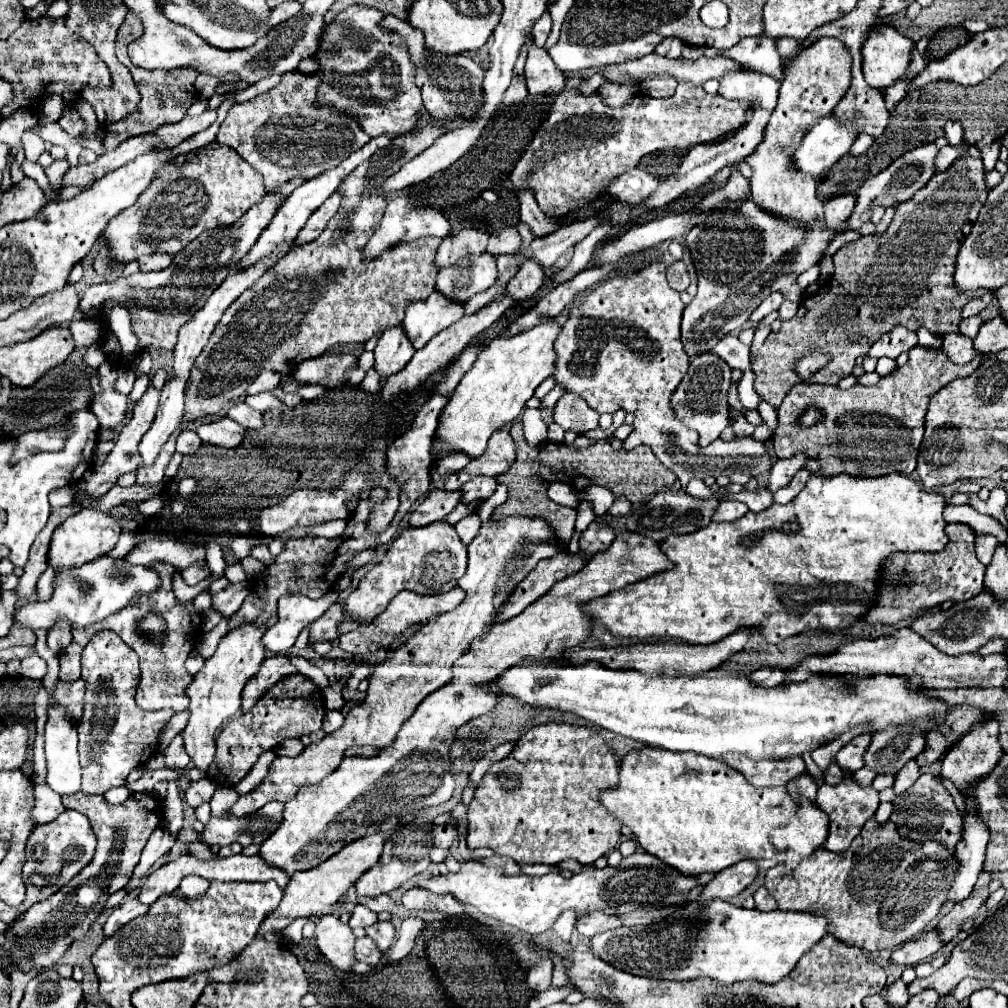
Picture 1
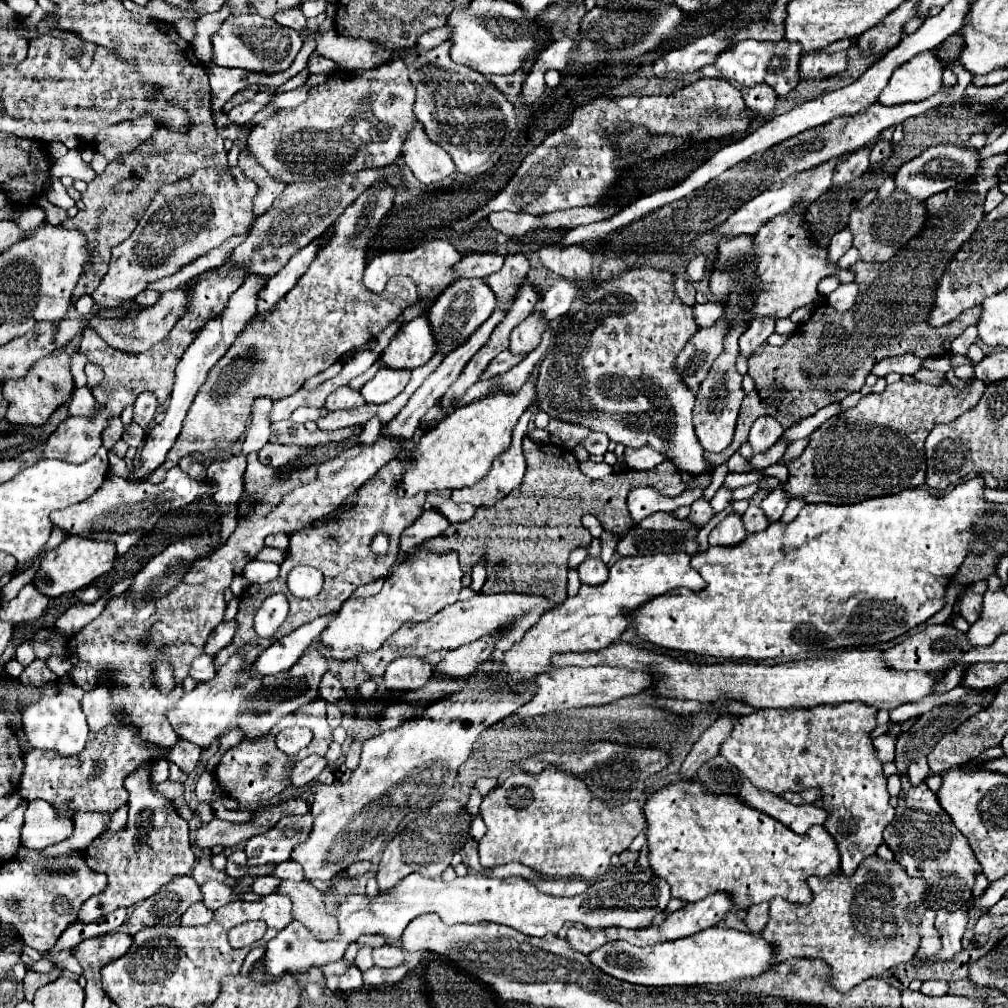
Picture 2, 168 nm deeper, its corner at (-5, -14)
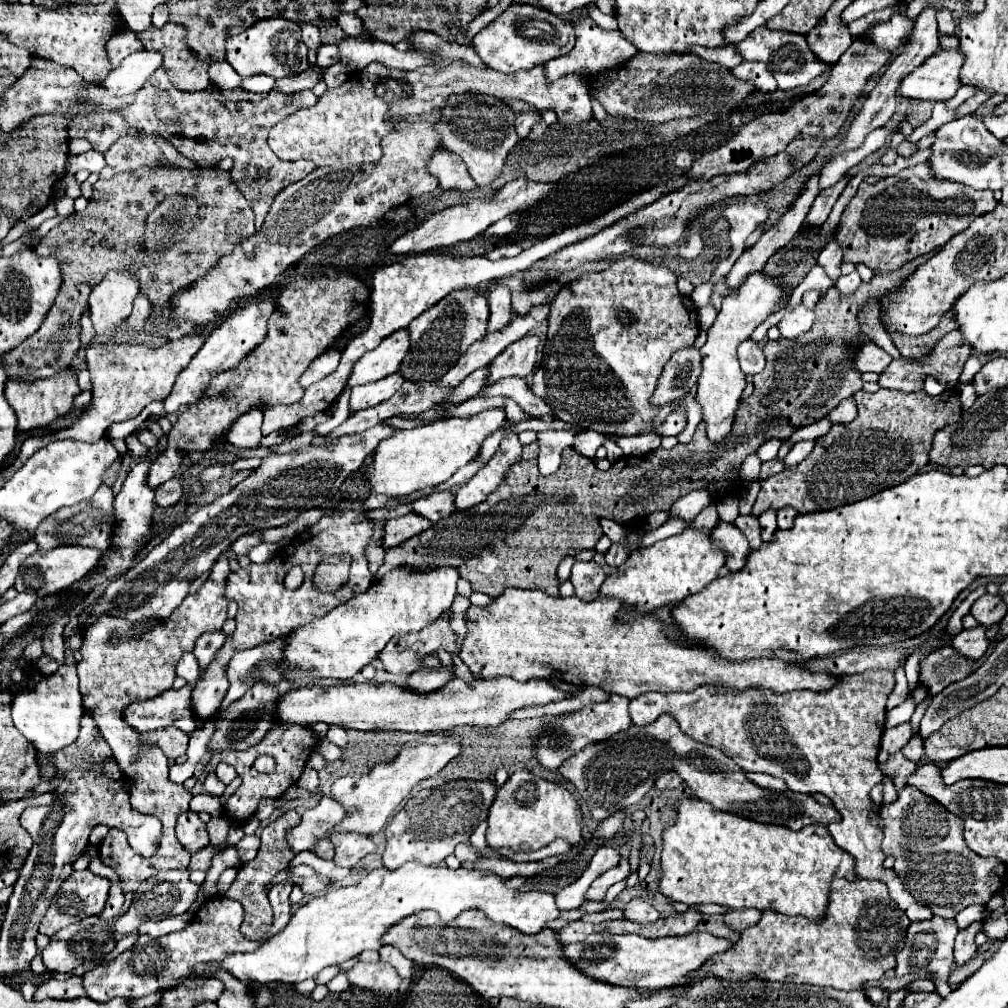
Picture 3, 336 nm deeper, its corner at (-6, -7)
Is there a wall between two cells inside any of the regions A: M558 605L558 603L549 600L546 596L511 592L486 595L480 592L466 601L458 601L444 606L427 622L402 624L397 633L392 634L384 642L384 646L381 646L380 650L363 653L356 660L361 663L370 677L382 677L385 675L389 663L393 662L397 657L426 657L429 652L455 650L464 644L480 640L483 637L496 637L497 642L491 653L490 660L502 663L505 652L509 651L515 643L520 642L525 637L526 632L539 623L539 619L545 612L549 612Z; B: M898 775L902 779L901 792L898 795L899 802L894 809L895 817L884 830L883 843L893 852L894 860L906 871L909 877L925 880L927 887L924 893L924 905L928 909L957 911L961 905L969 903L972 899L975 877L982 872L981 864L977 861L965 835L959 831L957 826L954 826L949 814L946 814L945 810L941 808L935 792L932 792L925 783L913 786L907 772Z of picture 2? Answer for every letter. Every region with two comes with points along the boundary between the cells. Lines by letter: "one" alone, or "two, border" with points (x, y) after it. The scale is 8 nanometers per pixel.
A: one
B: one

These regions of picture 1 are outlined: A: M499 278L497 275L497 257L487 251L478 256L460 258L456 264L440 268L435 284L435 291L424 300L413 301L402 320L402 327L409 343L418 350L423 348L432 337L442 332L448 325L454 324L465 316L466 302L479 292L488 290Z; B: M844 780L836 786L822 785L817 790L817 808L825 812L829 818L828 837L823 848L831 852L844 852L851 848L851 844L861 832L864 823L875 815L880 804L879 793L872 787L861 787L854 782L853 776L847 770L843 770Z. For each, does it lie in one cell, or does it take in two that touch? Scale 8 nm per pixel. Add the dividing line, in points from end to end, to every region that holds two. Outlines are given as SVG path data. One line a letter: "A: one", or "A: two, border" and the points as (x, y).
A: two, border (435, 291), (444, 294), (453, 301), (465, 303)
B: one

